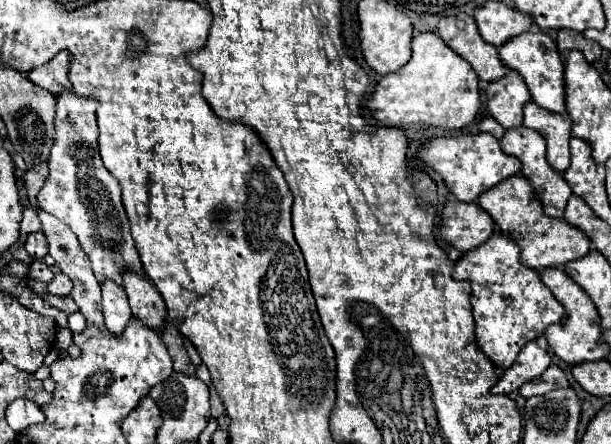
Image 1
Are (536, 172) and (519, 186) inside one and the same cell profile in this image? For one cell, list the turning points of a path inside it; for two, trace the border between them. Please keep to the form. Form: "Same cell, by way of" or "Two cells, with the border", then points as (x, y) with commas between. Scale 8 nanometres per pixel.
Two cells, with the border (521, 173), (532, 183), (535, 195), (542, 202), (544, 214), (552, 218), (564, 217)

